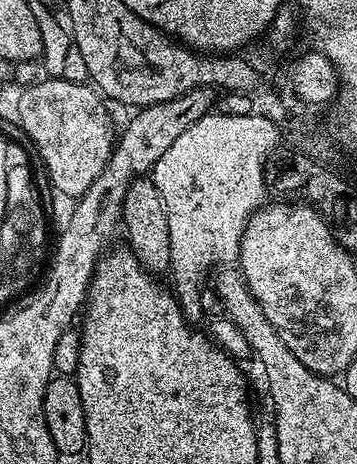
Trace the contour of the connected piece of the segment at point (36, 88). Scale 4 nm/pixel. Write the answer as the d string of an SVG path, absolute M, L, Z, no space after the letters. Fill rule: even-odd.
M53 76L43 83L33 84L33 90L27 94L27 98L21 106L21 114L23 114L23 122L27 126L26 135L35 144L36 155L43 160L44 166L48 170L52 189L65 196L78 198L85 194L87 188L106 166L115 145L115 126L113 130L113 124L105 106L107 104L90 85L87 87L67 79Z

